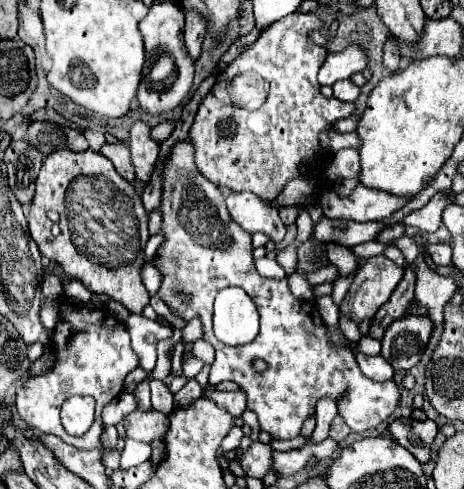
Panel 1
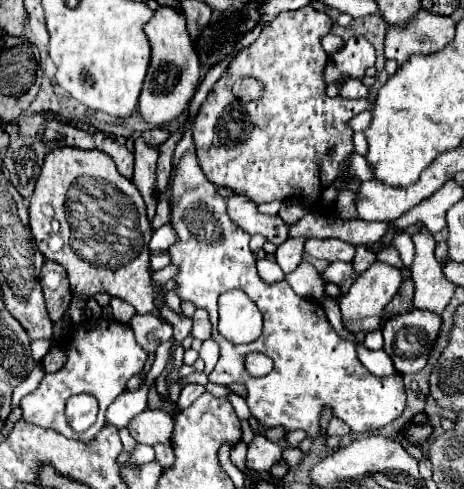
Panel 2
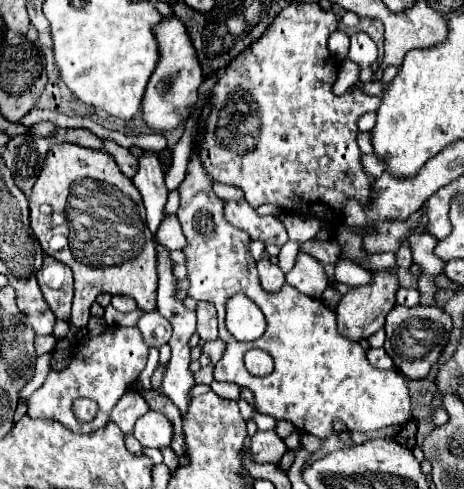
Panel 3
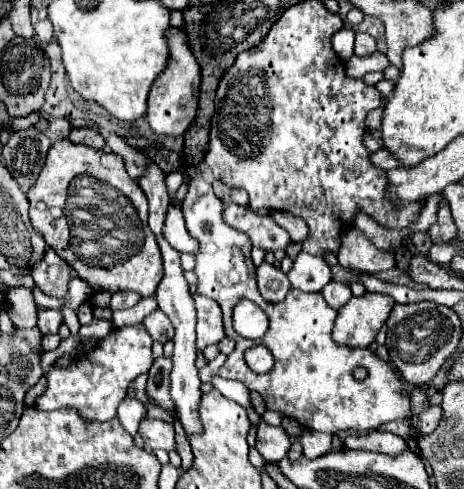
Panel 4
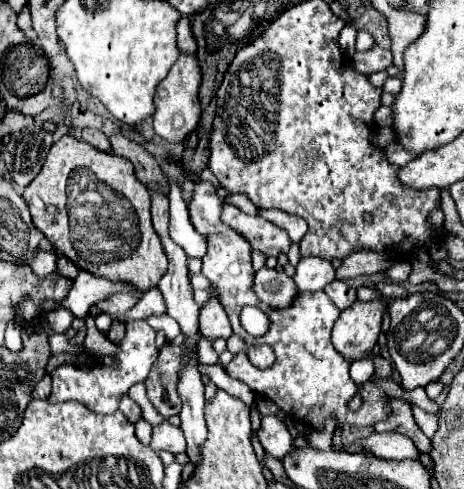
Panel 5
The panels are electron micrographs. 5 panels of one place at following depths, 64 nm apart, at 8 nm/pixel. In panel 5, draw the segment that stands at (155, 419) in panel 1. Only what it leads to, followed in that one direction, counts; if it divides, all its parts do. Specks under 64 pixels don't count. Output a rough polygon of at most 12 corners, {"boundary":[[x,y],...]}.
{"boundary":[[162,422],[152,426],[152,450],[186,452],[182,430]]}

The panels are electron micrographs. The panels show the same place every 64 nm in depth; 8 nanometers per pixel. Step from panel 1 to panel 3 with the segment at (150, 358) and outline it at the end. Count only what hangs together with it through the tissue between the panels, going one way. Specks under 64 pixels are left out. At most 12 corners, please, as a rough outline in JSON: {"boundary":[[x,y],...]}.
{"boundary":[[160,312],[142,314],[136,326],[150,348],[166,344],[172,326]]}

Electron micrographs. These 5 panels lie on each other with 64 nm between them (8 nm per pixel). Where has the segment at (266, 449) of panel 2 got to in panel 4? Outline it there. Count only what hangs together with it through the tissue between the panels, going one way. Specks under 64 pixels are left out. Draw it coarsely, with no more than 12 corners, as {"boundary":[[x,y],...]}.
{"boundary":[[260,424],[256,450],[266,462],[280,462],[290,450],[282,426]]}

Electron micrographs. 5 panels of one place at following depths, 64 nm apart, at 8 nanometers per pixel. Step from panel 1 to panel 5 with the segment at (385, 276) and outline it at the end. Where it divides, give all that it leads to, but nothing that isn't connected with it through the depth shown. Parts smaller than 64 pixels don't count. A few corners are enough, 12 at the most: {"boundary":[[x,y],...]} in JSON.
{"boundary":[[356,300],[342,310],[332,344],[360,360],[378,340],[386,300]]}

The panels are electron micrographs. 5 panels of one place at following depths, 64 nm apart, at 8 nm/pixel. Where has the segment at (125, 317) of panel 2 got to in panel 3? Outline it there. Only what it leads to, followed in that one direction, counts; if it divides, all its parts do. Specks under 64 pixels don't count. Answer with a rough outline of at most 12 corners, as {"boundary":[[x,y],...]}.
{"boundary":[[112,296],[112,306],[122,314],[138,306],[128,296]]}

